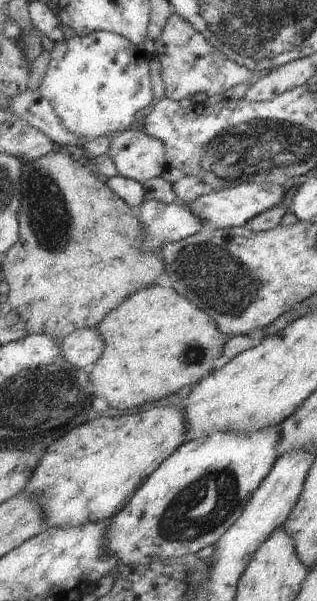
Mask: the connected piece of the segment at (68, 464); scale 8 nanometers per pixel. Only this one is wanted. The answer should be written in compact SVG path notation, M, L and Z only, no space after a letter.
M184 403L157 405L130 415L98 417L47 446L31 475L31 483L23 491L35 495L48 529L110 521L127 507L143 482L186 442L186 437Z

